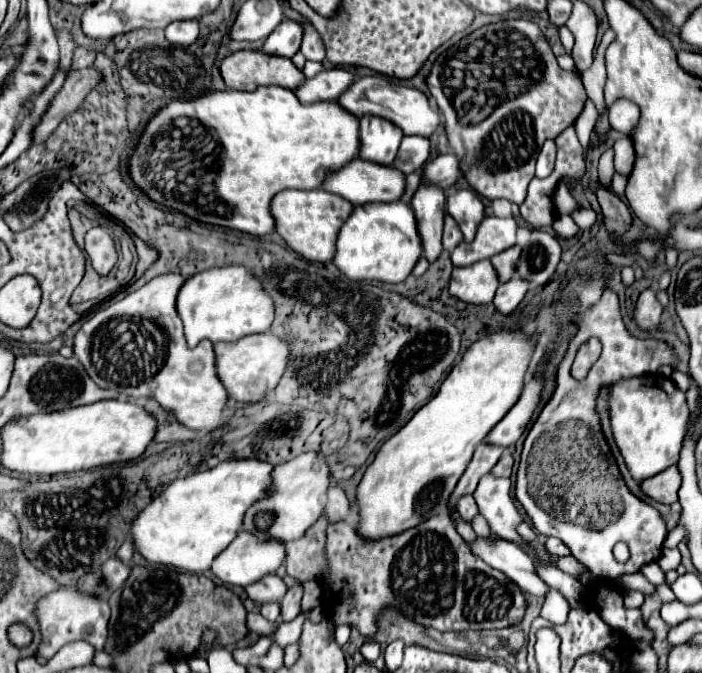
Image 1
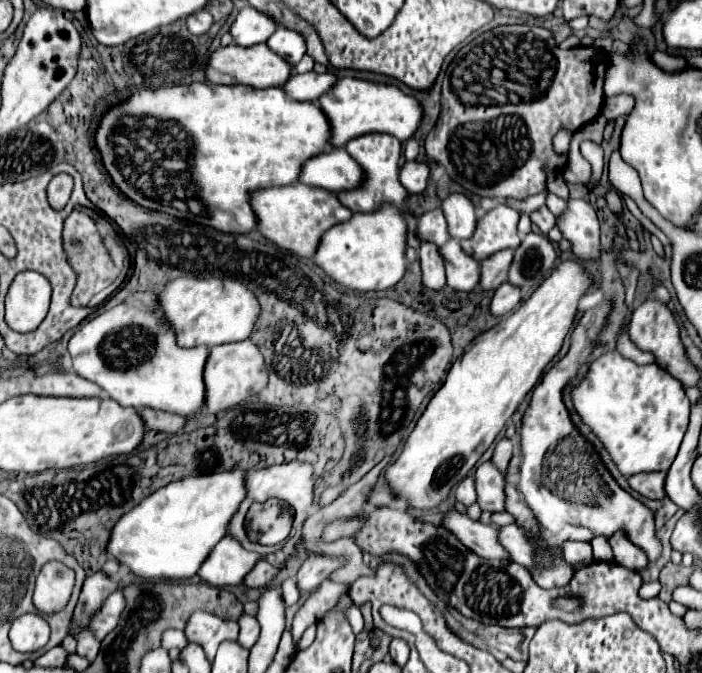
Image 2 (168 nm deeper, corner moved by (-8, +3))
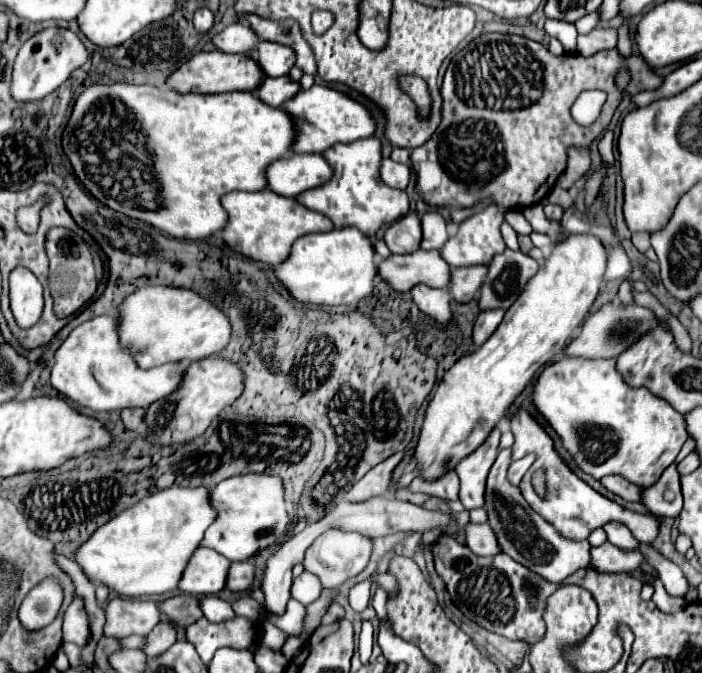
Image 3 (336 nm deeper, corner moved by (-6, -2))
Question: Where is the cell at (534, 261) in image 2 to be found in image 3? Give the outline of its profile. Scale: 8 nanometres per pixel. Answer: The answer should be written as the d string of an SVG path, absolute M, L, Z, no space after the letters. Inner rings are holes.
M505 249L491 259L487 269L489 271L481 283L477 305L481 311L507 311L523 291L523 285L527 285L527 281L535 275L539 265L521 251Z

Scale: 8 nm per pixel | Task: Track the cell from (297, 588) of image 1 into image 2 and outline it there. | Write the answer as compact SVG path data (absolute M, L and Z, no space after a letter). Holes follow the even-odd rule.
M325 556L307 558L297 572L297 588L301 590L301 594L311 594L329 576L329 572L333 572L333 568L339 566L341 560L329 560Z

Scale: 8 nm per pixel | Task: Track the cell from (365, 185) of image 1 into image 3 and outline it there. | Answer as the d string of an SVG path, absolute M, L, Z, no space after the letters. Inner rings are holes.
M289 153L273 161L265 169L267 189L283 197L297 197L301 191L313 189L331 179L331 167L321 155Z

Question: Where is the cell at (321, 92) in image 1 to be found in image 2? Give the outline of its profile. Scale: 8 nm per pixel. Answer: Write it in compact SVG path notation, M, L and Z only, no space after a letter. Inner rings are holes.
M293 72L291 78L287 80L287 84L283 86L283 90L299 102L317 102L325 92L329 92L333 88L333 84L337 82L337 76L331 72L325 74L317 74L317 72L305 72L305 74L297 74Z

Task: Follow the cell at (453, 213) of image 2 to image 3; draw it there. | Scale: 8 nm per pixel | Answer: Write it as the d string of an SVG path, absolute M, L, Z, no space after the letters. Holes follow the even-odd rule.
M431 211L421 217L421 225L423 225L423 239L419 247L425 251L441 249L443 241L447 241L447 229L445 229L447 221L439 213Z

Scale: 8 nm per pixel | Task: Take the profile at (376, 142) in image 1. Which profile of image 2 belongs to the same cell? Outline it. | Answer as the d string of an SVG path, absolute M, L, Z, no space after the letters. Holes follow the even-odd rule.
M371 132L371 134L363 134L357 136L353 140L347 142L347 152L369 172L369 184L365 184L365 188L361 188L361 192L343 192L341 202L349 208L353 208L353 212L371 212L373 208L379 208L381 202L391 202L401 206L407 190L401 186L399 182L399 158L401 158L401 142L391 136L391 134L379 134L379 132Z

